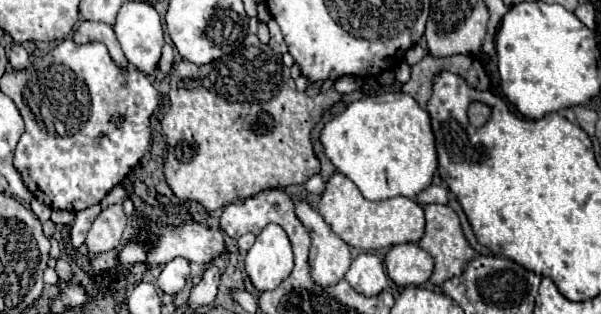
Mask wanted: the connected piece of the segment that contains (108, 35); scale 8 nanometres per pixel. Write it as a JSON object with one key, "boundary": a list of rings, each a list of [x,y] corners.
{"boundary":[[[86,20],[86,22],[82,22],[74,30],[72,40],[78,42],[78,44],[86,44],[86,42],[102,42],[102,44],[106,44],[106,48],[108,48],[112,60],[116,62],[116,66],[120,66],[122,72],[126,72],[128,62],[126,62],[126,58],[124,58],[124,54],[120,50],[120,44],[118,44],[118,40],[114,36],[114,30],[110,26],[106,26],[102,22],[90,22],[90,20]]]}

